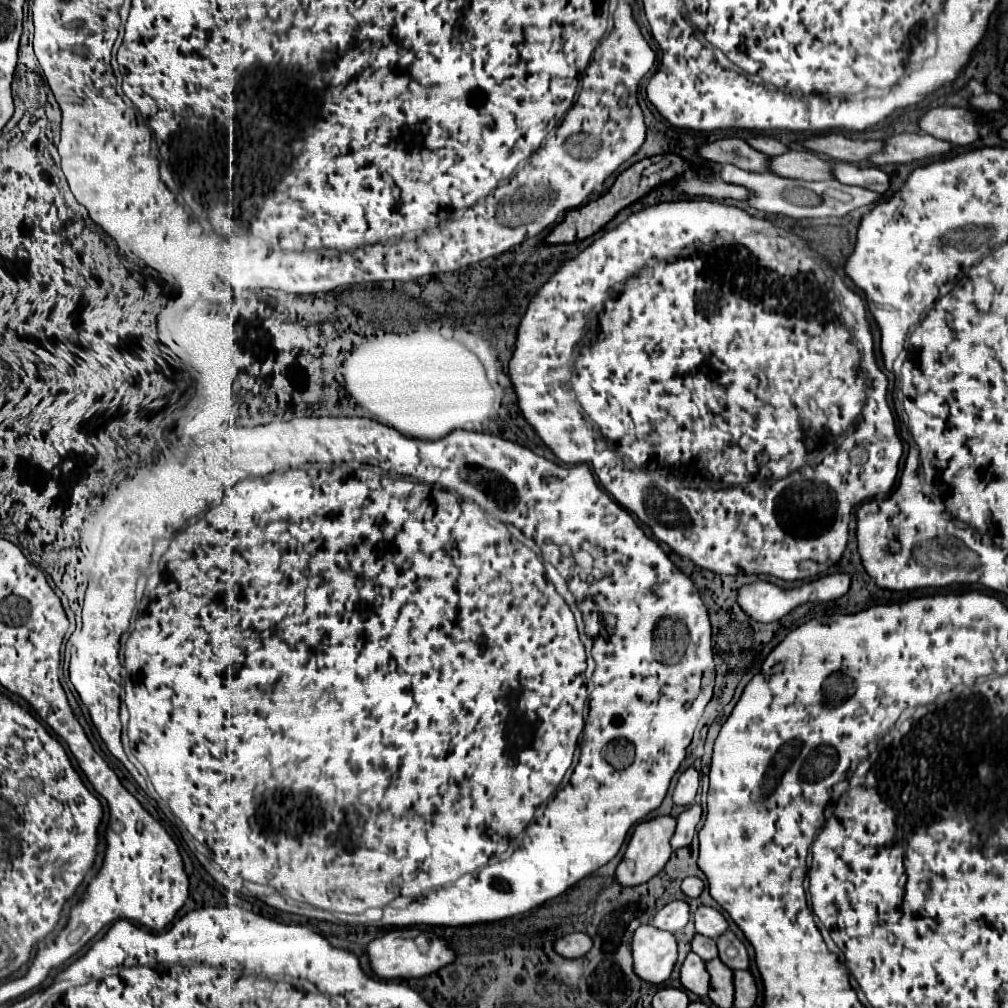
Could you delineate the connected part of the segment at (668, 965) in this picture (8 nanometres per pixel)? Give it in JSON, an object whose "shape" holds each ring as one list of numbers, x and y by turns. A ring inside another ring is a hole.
{"shape":[[640,925,632,941,634,973,652,985,662,985,676,963,678,949,674,933,660,931,654,925]]}

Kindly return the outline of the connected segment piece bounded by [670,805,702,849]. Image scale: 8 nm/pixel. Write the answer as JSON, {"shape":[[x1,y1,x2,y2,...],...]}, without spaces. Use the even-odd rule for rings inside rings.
{"shape":[[692,805,688,809,684,809,678,819,676,819,676,831,674,831,674,837,670,841,672,849,680,849,680,847,686,847,692,843,694,839,694,833,696,833,696,825,700,821,700,815,702,815,702,809,698,805]]}

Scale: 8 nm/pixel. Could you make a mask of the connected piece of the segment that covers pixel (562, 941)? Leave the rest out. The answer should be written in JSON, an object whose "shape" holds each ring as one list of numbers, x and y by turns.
{"shape":[[570,933,570,935,556,939,554,943,554,951,566,959,578,959,586,955,590,947,592,947,592,939,586,933]]}

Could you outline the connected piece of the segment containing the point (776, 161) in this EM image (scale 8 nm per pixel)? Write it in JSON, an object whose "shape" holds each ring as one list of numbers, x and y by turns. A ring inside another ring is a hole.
{"shape":[[786,151,778,157,770,157,768,159,768,167,774,175,778,177,788,177,788,179,806,179,806,181,826,181,826,179,834,179,830,177,830,163,818,159,814,153,808,151]]}

